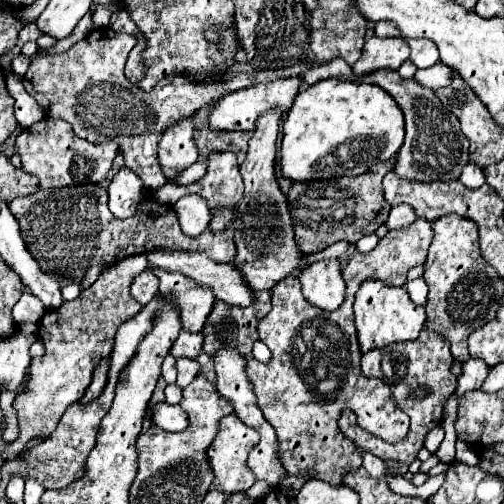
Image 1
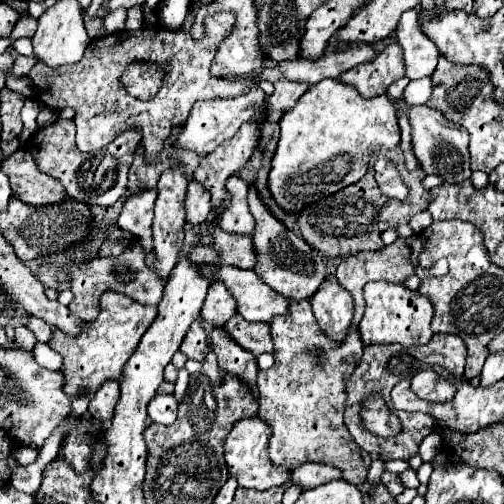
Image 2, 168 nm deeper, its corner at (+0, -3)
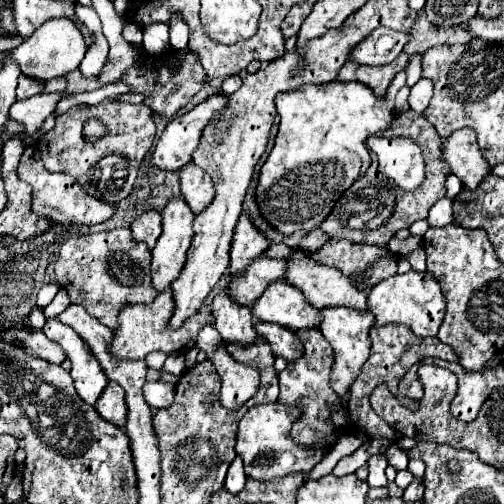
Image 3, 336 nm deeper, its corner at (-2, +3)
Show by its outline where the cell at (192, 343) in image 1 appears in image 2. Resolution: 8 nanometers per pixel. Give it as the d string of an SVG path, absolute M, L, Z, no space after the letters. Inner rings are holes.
M194 321L180 345L180 351L188 357L188 359L196 359L202 361L208 353L208 341L206 341L206 333L202 329L200 321Z

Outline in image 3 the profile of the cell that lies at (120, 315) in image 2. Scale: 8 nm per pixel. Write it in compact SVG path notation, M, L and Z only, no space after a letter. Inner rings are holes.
M170 289L162 291L154 303L126 305L120 311L120 327L116 329L114 339L112 339L112 355L120 357L120 359L144 359L152 351L164 351L164 353L188 351L196 345L196 337L198 337L200 329L204 325L214 325L212 315L196 313L180 329L168 329L168 321L172 319L172 313L174 313L174 301L172 301Z

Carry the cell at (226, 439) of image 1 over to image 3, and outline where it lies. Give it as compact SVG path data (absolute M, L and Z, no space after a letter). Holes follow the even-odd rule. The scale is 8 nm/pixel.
M266 403L252 407L240 421L238 427L238 443L236 453L244 459L244 469L248 477L258 481L270 481L276 477L284 477L288 473L308 473L316 463L324 457L322 445L300 445L290 437L290 429L294 421L300 419L300 409L284 403Z

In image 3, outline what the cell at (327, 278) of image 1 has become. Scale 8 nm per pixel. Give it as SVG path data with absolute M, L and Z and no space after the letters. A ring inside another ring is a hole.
M348 307L322 309L322 315L324 315L324 319L322 319L320 331L334 349L334 365L332 365L330 383L332 383L332 389L338 393L338 397L342 401L348 401L352 381L356 381L362 365L366 363L366 359L370 355L372 343L370 343L368 333L370 333L370 327L374 325L374 317L368 311L356 311L356 309L348 309Z

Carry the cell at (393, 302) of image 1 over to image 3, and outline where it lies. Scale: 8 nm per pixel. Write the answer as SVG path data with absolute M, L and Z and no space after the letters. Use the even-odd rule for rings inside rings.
M410 269L404 275L392 275L388 281L380 281L380 285L374 285L368 293L368 309L376 317L376 325L386 323L404 323L408 325L418 337L436 335L446 313L446 297L440 291L440 285L436 277L428 275L426 271L418 273Z

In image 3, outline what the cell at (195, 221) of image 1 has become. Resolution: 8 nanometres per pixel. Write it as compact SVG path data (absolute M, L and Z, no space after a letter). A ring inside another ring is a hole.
M188 163L180 169L180 189L184 201L190 205L192 213L202 213L214 199L214 187L208 173L200 171L200 167Z

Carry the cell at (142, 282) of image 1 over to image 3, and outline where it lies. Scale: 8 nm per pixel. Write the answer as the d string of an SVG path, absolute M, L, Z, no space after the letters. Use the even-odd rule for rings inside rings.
M112 229L104 233L68 239L62 245L60 259L56 261L56 281L68 291L68 297L72 303L82 305L92 317L96 317L100 323L104 323L110 329L118 327L120 307L130 303L152 303L158 295L150 279L150 251L146 249L144 243L134 241L130 229Z

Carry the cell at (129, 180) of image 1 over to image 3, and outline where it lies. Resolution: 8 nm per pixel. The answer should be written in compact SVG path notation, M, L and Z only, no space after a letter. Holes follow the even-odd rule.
M146 211L132 223L130 229L136 241L142 241L148 249L152 249L162 233L162 217L158 211Z

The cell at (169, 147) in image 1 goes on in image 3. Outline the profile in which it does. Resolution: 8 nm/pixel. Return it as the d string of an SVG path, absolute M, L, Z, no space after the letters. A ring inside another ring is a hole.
M172 199L162 213L162 235L152 249L152 285L164 291L176 281L192 241L194 213L182 199Z

